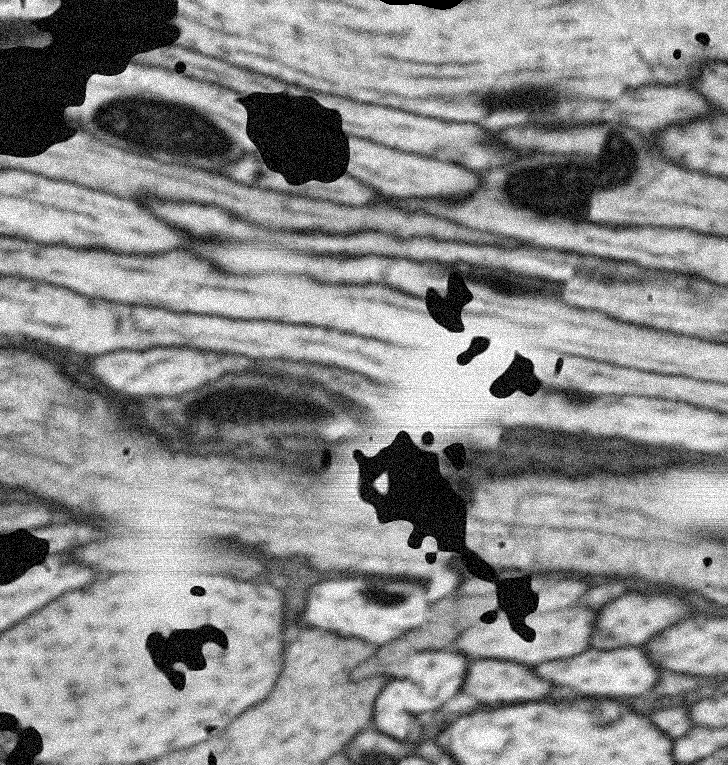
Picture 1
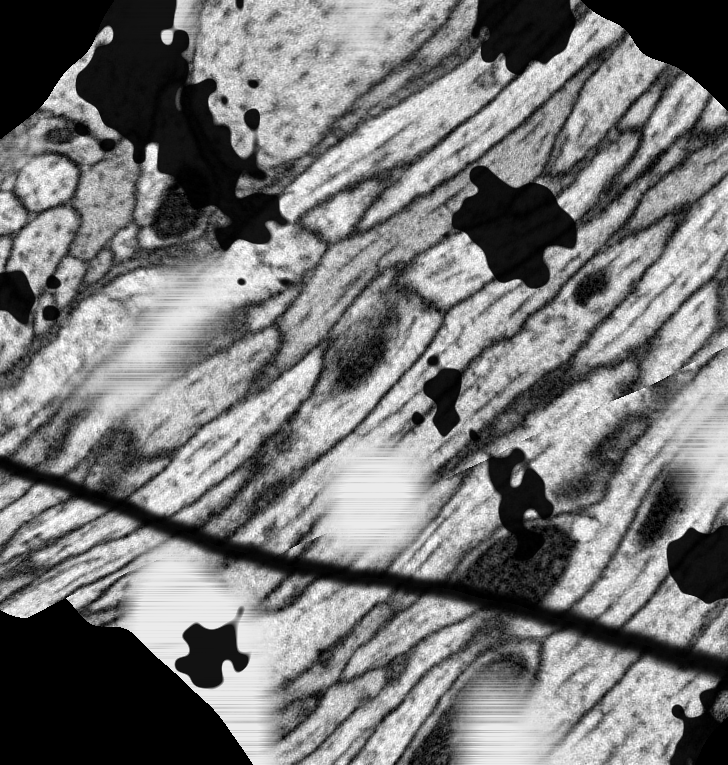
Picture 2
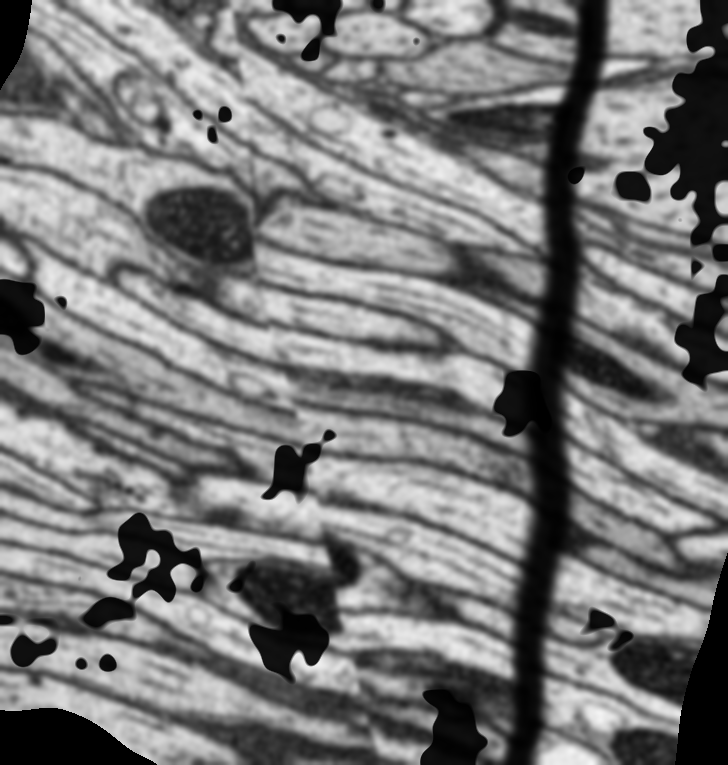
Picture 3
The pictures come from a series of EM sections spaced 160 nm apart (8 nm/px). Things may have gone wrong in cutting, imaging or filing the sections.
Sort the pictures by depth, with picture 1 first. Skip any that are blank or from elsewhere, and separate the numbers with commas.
1, 2, 3

